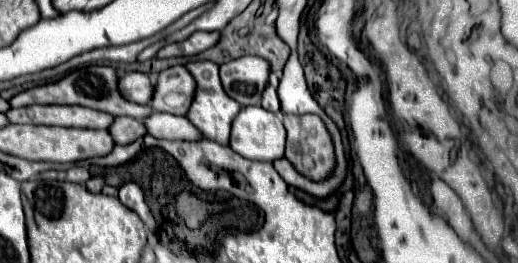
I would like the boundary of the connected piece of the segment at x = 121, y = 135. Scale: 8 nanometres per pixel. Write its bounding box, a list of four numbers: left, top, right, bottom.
[107,116,145,144]

